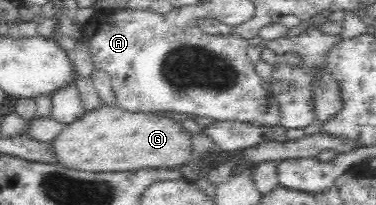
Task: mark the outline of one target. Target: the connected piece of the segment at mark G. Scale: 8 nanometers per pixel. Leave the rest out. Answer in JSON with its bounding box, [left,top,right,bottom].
[49,104,194,172]

